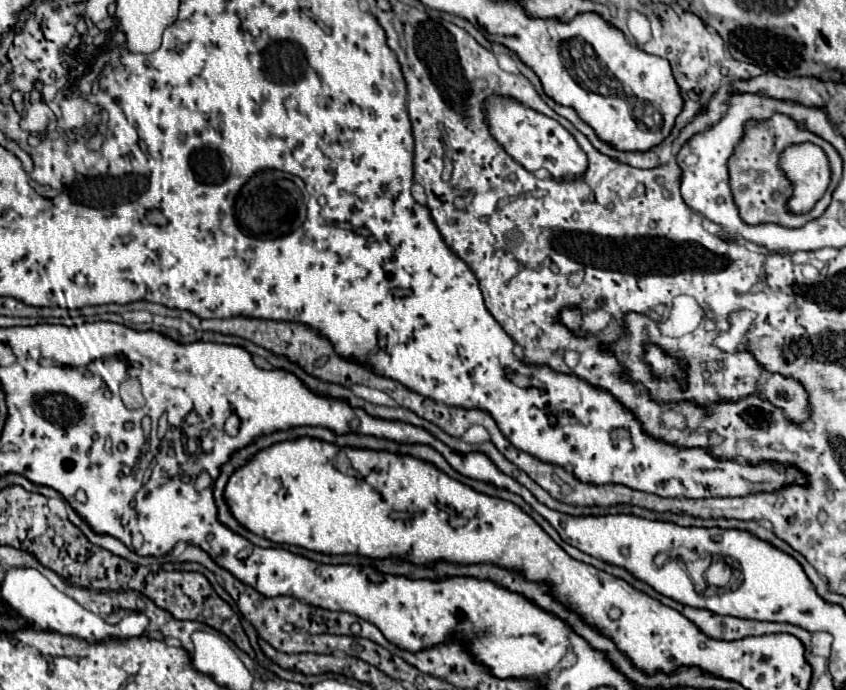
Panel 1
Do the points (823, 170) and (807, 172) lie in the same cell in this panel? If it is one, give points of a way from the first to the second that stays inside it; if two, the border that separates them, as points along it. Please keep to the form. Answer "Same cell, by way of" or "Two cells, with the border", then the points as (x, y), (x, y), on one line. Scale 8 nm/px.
Same cell, by way of (814, 163)

